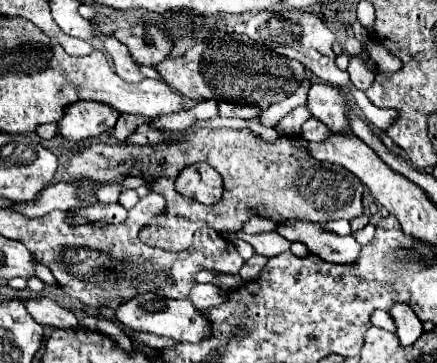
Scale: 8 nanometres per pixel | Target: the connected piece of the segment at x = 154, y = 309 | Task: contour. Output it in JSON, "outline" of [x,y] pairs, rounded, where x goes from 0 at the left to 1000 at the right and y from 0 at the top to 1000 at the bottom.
{"outline":[[[316,807],[311,818],[270,840],[261,851],[261,873],[288,906],[352,917],[352,923],[371,923],[371,928],[394,928],[403,939],[449,945],[481,917],[481,890],[471,884],[471,873],[462,868],[458,851],[439,846],[435,829],[426,829],[426,824],[416,824],[416,829],[380,824],[380,818],[366,818],[357,807]]]}

